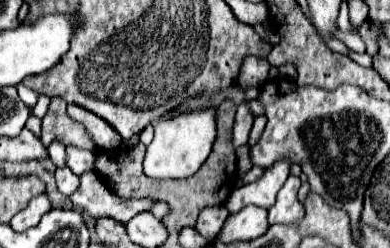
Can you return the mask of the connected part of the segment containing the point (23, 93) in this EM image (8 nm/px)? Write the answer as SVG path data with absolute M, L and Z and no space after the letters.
M18 83L16 85L16 89L18 89L18 95L20 95L20 99L32 109L34 107L34 103L38 101L38 93L34 93L32 89L28 89L26 85L22 85L22 83Z

